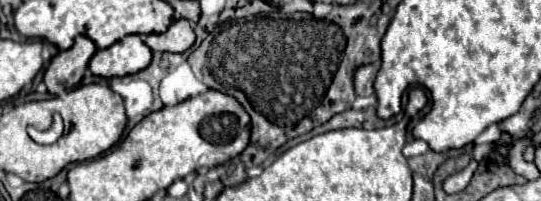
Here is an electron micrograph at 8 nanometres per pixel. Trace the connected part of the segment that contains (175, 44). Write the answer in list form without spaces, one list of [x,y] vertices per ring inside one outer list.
[[[181,18],[169,26],[163,34],[147,34],[143,36],[143,42],[153,52],[185,52],[195,42],[195,32],[189,26],[189,20]]]

